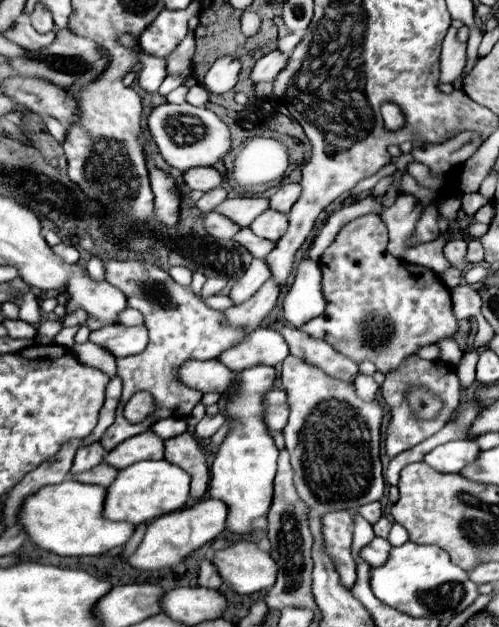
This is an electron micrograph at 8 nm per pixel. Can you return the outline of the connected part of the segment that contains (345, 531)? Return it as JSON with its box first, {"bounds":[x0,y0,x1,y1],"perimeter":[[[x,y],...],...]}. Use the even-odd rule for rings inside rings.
{"bounds":[323,512,355,588],"perimeter":[[[329,512],[323,516],[323,536],[325,536],[325,552],[337,566],[341,582],[347,588],[355,584],[355,558],[351,556],[353,544],[353,518],[349,512]]]}

